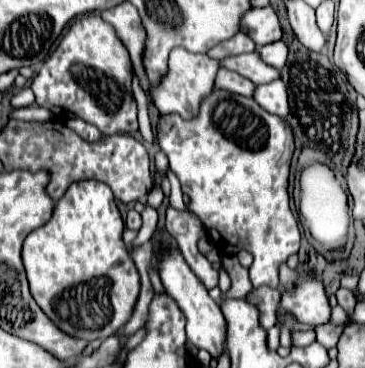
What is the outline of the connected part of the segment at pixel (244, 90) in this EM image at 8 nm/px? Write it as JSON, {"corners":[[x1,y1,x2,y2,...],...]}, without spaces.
{"corners":[[224,68,218,72,214,88,226,90,226,92,232,92,232,94,242,94,242,96,252,96,252,92,254,92,254,84,250,80,238,76,236,72,224,70]]}

